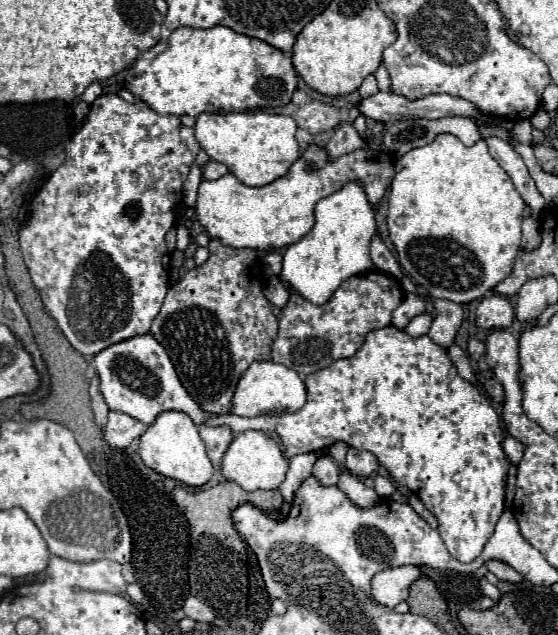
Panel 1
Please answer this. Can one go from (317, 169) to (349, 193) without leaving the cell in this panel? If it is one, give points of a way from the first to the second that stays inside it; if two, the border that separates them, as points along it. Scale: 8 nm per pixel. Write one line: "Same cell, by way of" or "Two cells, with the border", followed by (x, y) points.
Two cells, with the border (310, 232), (314, 225), (314, 208), (316, 204), (322, 198), (333, 194), (348, 182), (361, 181), (370, 204), (377, 208)

